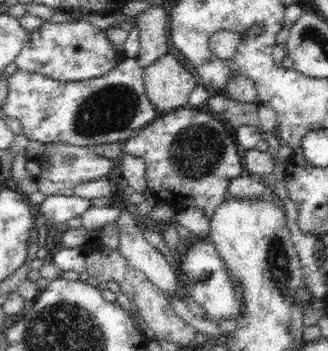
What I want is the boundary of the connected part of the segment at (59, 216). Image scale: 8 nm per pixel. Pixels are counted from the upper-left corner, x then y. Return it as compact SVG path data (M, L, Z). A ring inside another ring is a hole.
M48 195L38 204L38 215L46 217L48 221L53 223L64 223L68 219L81 217L81 215L90 207L90 199L84 199L72 195Z

